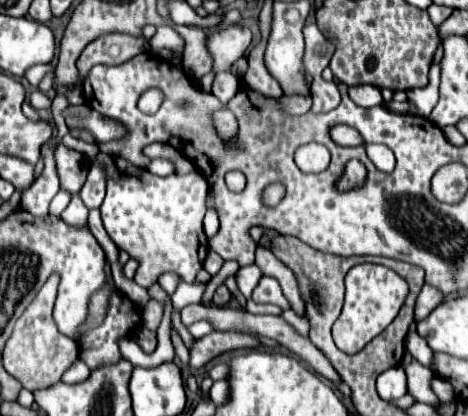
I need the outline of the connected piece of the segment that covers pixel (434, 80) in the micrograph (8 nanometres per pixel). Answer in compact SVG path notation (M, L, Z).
M434 63L430 69L430 85L424 89L408 91L408 101L416 107L416 115L428 117L438 101L438 83L440 83L440 63Z

